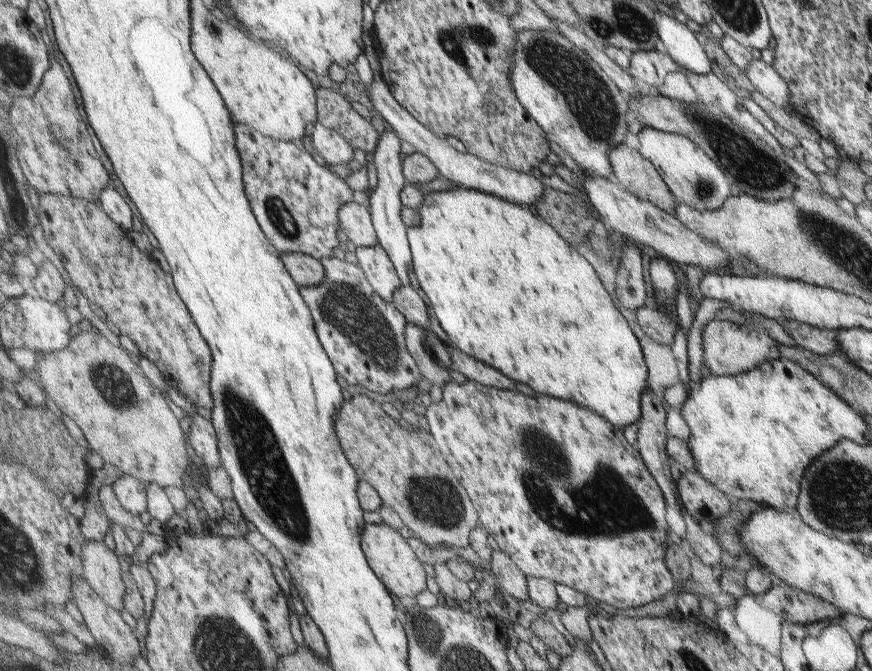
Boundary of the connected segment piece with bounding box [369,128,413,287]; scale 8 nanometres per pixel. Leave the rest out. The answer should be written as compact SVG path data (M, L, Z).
M386 130L380 136L378 147L374 153L374 163L377 170L378 184L369 200L370 211L379 240L385 250L389 253L391 260L395 263L397 272L401 277L402 287L409 287L409 270L413 264L413 253L408 237L408 227L401 220L402 203L401 193L408 181L404 174L404 162L401 161L401 137L392 130Z

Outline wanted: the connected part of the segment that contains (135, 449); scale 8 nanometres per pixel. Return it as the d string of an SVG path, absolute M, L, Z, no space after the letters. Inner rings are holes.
M95 331L84 332L74 337L73 341L70 343L70 346L66 346L61 350L53 350L53 352L45 352L43 358L37 362L36 369L39 376L39 381L41 382L45 393L60 409L63 416L69 416L69 418L73 418L73 420L79 424L79 428L83 430L83 436L85 436L85 438L89 441L89 448L94 450L104 463L116 467L123 472L123 474L140 478L146 483L157 482L158 484L165 484L168 482L171 484L171 486L181 488L182 491L189 490L188 477L189 466L191 463L189 462L189 452L187 452L188 431L185 431L185 425L179 422L180 415L177 413L177 410L169 401L166 394L161 392L159 388L151 386L151 382L149 382L149 380L143 380L143 378L147 378L147 376L143 374L141 366L139 366L139 363L136 361L135 357L125 351L121 345L115 346L113 342L109 342L107 339L107 334L101 335ZM165 472L171 472L171 474L173 474L168 481L162 478L165 476Z

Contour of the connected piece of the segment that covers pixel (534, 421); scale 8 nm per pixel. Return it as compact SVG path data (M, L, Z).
M465 380L457 384L449 381L443 388L442 399L431 403L425 418L430 432L435 437L438 447L444 454L449 466L457 473L469 493L474 507L478 510L480 524L492 536L498 548L506 552L528 577L552 580L558 584L566 584L591 598L615 608L645 608L645 604L653 604L653 600L665 600L669 592L675 592L677 584L666 564L669 538L669 504L663 498L663 492L655 479L649 474L638 448L633 448L625 438L623 429L617 428L603 415L590 408L555 400L549 396L529 397L516 390L498 389L477 381Z

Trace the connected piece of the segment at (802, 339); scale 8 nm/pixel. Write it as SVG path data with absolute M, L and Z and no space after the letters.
M783 320L779 322L783 330L794 340L797 347L816 355L828 355L839 348L835 331L816 329L797 321Z

